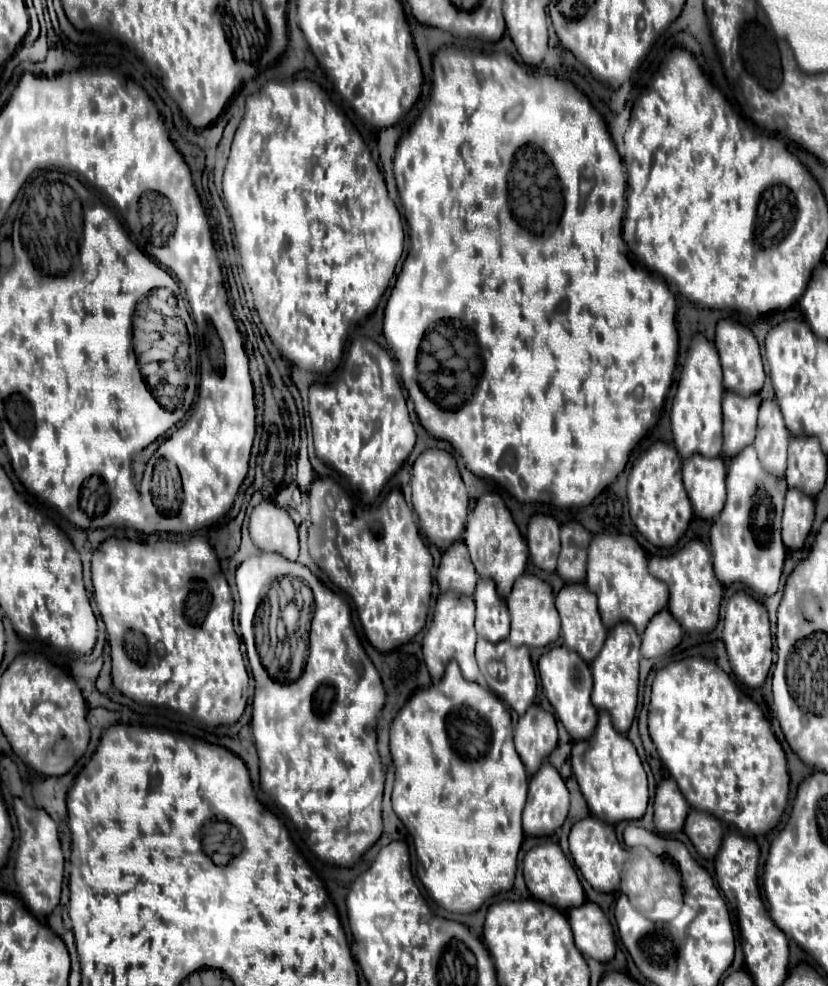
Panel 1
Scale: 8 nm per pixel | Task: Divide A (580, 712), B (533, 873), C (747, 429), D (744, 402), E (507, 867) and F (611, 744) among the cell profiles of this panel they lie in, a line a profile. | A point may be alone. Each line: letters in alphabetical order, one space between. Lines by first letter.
A
B
C D
E
F

